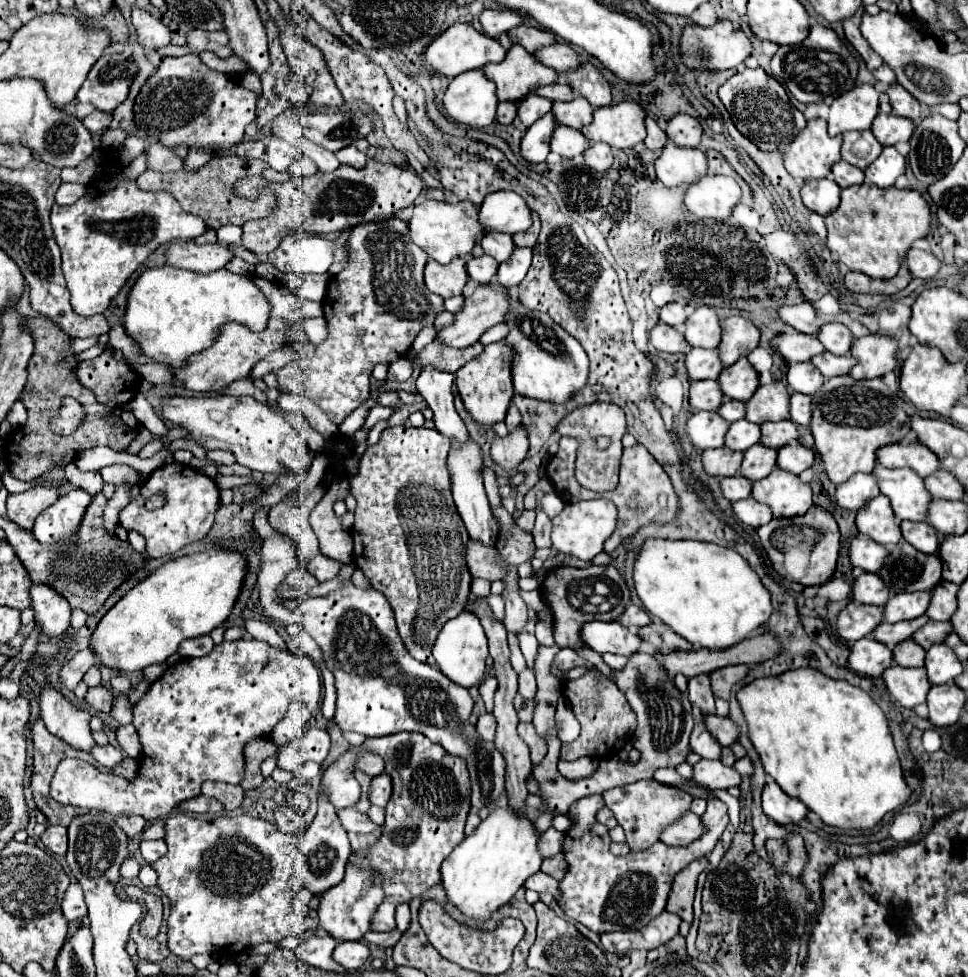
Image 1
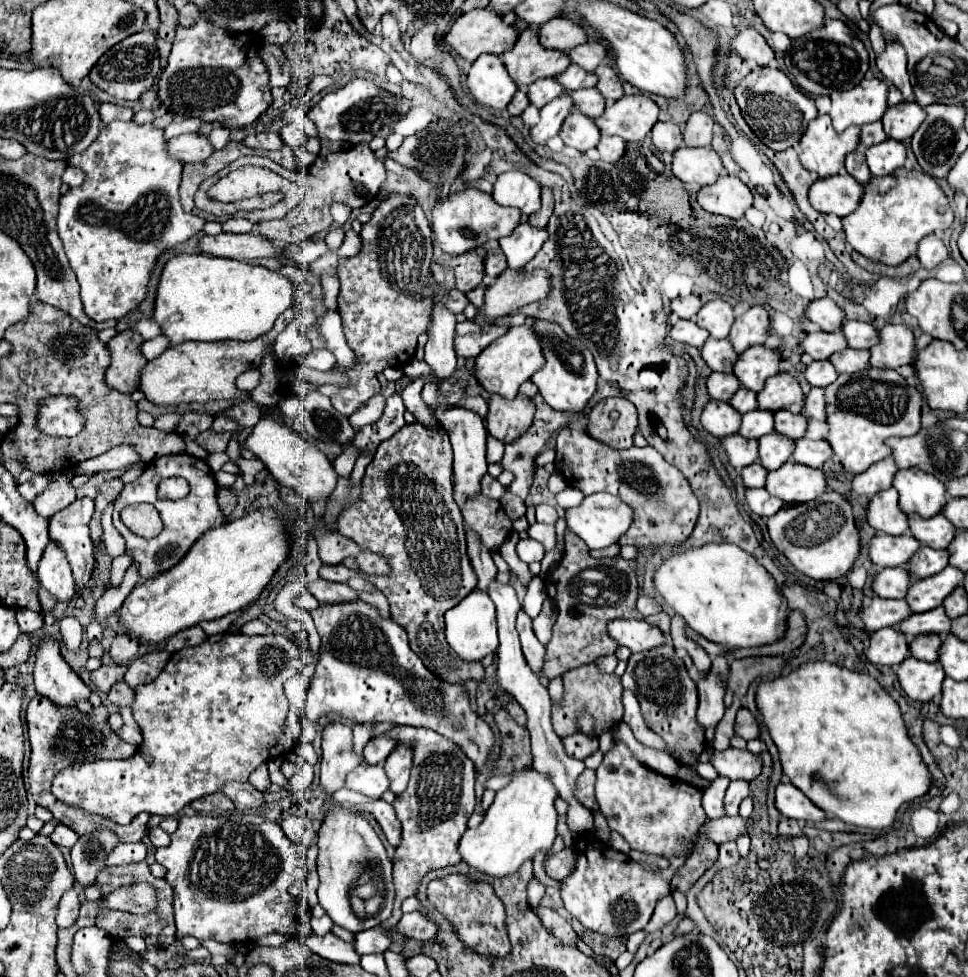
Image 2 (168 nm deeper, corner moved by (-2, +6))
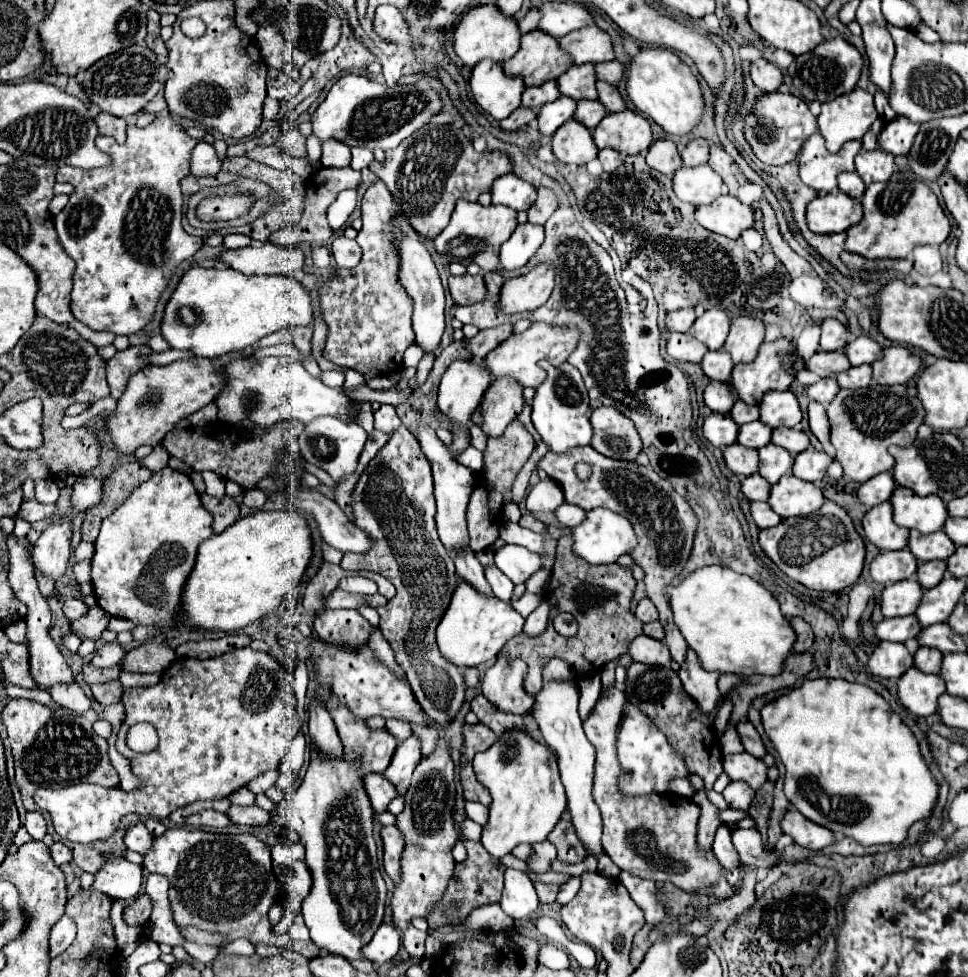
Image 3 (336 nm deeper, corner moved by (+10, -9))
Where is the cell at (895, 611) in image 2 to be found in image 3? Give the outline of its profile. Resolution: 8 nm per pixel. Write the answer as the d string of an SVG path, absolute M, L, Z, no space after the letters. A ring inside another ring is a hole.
M903 616L903 618L885 618L883 622L877 624L875 632L879 640L889 640L889 642L907 642L919 632L923 626L919 624L917 616Z

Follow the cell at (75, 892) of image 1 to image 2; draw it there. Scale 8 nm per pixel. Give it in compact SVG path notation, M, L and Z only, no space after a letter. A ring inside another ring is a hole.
M71 887L67 893L63 893L61 901L59 901L59 913L57 913L57 925L59 927L67 927L75 923L75 917L79 913L79 895L75 891L75 887Z

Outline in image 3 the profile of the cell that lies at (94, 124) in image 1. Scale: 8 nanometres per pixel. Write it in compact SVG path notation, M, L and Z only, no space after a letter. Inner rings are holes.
M101 112L97 118L95 118L97 126L99 126L99 132L103 136L113 136L117 142L123 142L125 140L125 128L127 128L127 122L123 118L117 118L113 114L107 114L107 112Z

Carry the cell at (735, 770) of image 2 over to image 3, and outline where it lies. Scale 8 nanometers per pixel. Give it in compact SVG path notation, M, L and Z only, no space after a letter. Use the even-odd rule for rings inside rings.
M747 752L725 756L723 770L731 780L745 780L753 790L759 790L767 780L767 764Z

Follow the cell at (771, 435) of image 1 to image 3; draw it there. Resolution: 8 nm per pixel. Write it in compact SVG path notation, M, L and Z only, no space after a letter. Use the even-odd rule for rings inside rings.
M781 426L781 428L773 430L773 444L787 448L791 454L799 454L811 446L811 440L805 432Z

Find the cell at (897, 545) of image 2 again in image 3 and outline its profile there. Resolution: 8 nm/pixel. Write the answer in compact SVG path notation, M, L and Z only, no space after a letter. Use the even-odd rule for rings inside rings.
M909 548L897 552L881 552L871 564L871 578L881 584L893 584L899 580L913 578L917 572L917 558L911 554Z

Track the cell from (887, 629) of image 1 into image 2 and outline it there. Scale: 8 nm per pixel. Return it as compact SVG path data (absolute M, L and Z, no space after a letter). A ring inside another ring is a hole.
M941 607L925 611L925 613L915 613L907 619L903 619L897 629L909 637L921 635L921 633L947 633L947 625L949 625L949 617L945 615L945 611Z

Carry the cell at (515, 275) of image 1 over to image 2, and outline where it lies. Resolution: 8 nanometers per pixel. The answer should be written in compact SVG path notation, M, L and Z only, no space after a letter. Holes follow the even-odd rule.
M521 223L515 227L511 235L499 239L499 245L507 257L507 265L515 271L521 271L537 255L545 239L547 239L545 229L535 229L527 223Z

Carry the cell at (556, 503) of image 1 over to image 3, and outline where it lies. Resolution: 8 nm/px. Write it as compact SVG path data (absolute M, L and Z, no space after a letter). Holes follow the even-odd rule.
M563 504L563 506L559 506L557 508L557 520L563 524L563 526L569 526L569 528L575 528L575 526L579 526L583 520L585 520L585 516L587 516L587 512L583 510L583 508L579 508L579 506L573 506L573 504Z

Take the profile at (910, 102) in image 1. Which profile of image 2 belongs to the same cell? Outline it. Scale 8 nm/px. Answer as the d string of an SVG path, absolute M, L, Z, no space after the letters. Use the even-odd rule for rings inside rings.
M887 45L885 53L877 57L877 67L885 75L885 79L889 79L903 93L907 101L915 99L907 75L907 57L901 45Z

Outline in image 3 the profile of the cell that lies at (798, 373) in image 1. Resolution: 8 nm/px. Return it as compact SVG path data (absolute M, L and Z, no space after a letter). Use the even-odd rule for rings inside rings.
M823 378L823 380L815 382L813 386L809 386L809 388L807 388L807 394L809 394L811 400L827 406L827 404L837 396L839 390L841 390L841 388L839 388L839 384L837 384L835 378Z

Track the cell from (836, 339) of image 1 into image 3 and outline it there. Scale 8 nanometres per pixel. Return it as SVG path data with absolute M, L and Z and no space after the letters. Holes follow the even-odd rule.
M859 336L847 344L845 354L853 366L861 366L861 364L873 364L873 362L881 360L883 348L869 336Z

